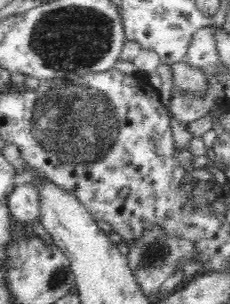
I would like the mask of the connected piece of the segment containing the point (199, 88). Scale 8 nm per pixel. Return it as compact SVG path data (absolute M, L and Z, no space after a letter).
M182 59L170 65L172 72L172 89L177 94L187 94L195 98L204 98L208 92L208 75L202 67L190 65Z

